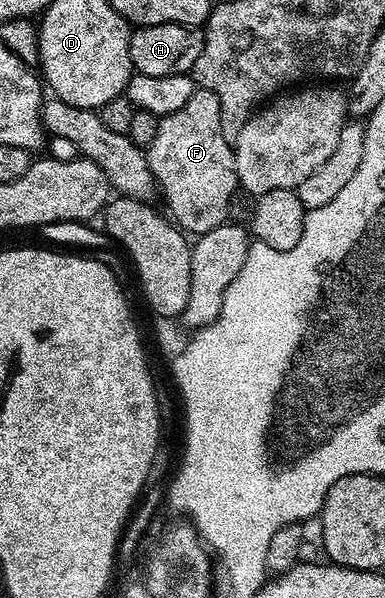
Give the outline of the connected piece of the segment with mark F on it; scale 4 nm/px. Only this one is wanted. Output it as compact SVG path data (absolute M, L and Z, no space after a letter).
M197 87L180 109L160 116L160 121L159 133L147 148L151 173L163 199L165 195L172 222L190 236L206 235L229 219L229 199L239 189L233 144L223 137L219 97Z

